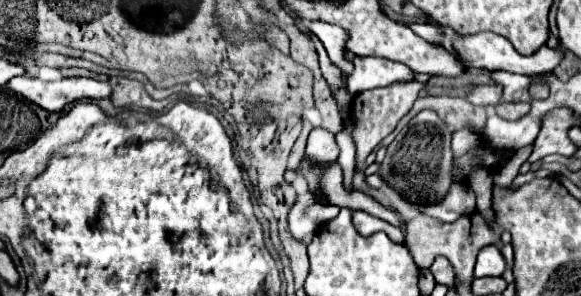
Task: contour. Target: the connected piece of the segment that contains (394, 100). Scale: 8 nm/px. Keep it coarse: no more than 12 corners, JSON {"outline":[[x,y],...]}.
{"outline":[[392,84],[354,96],[358,166],[410,112],[424,86]]}

